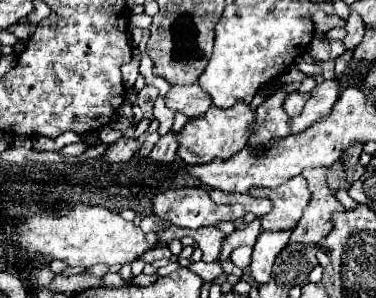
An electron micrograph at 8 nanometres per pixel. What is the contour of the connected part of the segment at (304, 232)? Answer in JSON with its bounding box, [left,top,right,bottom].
[291,168,345,244]

